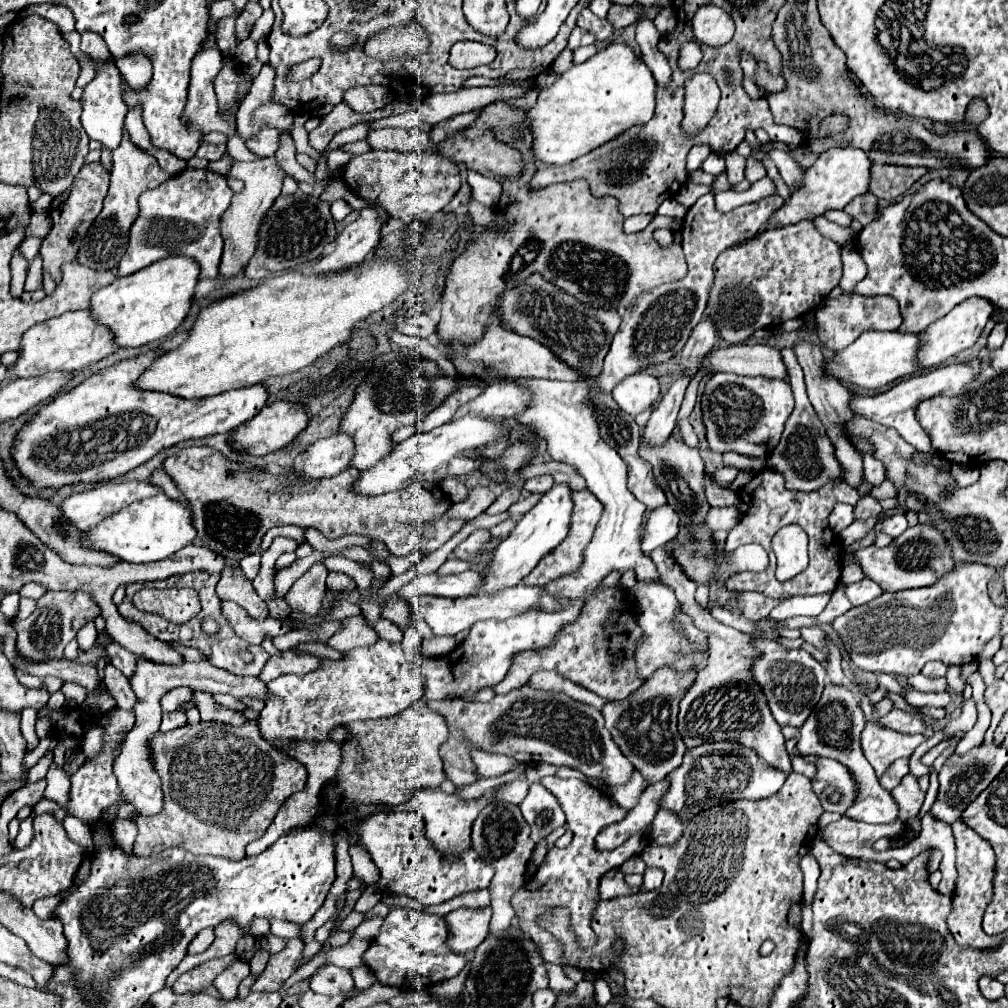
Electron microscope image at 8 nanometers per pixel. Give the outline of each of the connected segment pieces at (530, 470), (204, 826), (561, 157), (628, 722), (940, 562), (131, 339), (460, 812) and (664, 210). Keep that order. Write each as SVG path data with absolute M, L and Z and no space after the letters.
M554 460L534 462L534 464L520 470L520 478L524 478L524 480L528 480L532 476L540 476L540 474L550 474L550 476L554 476L556 484L566 484L572 490L584 490L586 488L586 480L574 468L568 468L568 464L560 464Z
M254 720L242 728L218 722L200 722L194 726L186 724L166 734L158 732L156 740L152 740L152 752L156 752L156 772L162 778L164 788L164 812L160 812L160 816L152 816L152 820L140 820L140 816L134 818L138 824L134 852L138 856L150 856L180 846L194 854L212 854L240 860L244 858L244 848L268 830L284 802L292 794L302 792L308 780L304 764L290 760L288 756L280 754L280 750L272 748L264 738L260 738L258 724Z
M608 44L586 62L576 64L568 72L560 74L552 86L542 88L534 106L522 108L526 112L522 124L528 126L532 134L534 160L544 162L546 166L564 166L592 152L592 148L606 144L608 140L612 140L612 136L624 132L624 128L630 128L632 124L646 124L654 112L654 94L656 80L652 80L652 72L648 72L646 64L638 58L638 54L634 54L634 50L630 50L630 46L626 44Z
M660 666L636 692L618 702L608 702L602 708L608 730L612 732L614 742L620 746L624 756L642 772L642 776L656 784L664 776L668 776L680 762L686 752L686 744L676 728L676 716L680 700L686 690L694 684L698 670L690 668L686 672L678 672L672 666Z
M914 526L908 528L902 536L898 536L890 546L878 548L862 548L854 554L854 560L862 564L862 570L866 572L868 578L880 584L884 592L898 592L898 590L908 590L908 588L922 588L922 586L932 586L936 584L944 574L948 574L954 568L954 558L952 558L952 548L944 534L936 530L934 526Z
M188 258L160 260L152 268L144 268L130 276L120 276L112 284L100 288L90 298L92 318L106 326L118 348L138 348L172 334L190 310L194 286L198 284L198 264Z
M420 786L408 802L394 806L394 810L396 812L402 812L402 810L420 812L424 816L425 826L428 828L426 834L432 840L432 844L436 844L436 848L440 848L440 852L452 854L452 852L462 852L470 846L472 820L480 814L480 808L484 808L484 804L488 804L490 800L492 800L492 794L484 794L478 800L460 800L460 798L452 798L452 794L446 794L440 788Z
M672 198L672 200L664 200L664 202L660 204L660 208L658 208L658 212L656 212L656 214L682 220L682 218L686 216L686 212L688 212L688 208L686 208L686 206L682 206L680 202L676 202L676 200Z

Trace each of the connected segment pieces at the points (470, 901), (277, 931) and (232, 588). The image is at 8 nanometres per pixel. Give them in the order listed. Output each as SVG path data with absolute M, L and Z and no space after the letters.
M484 888L484 890L460 894L460 896L444 902L440 906L428 906L426 912L438 914L438 916L446 916L446 914L450 914L456 908L486 908L488 904L490 904L490 892L488 892L488 888Z
M270 920L270 932L274 936L286 936L286 938L300 936L300 926L284 920Z
M228 560L228 566L224 566L224 568L226 568L224 576L220 578L220 582L216 586L218 598L240 604L256 620L266 620L268 618L266 602L256 594L256 590L252 588L252 582L244 576L240 566L236 562Z

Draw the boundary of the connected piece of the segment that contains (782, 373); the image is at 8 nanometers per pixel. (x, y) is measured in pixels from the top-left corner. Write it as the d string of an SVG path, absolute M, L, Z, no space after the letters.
M738 344L712 350L702 368L714 372L732 372L738 376L768 376L786 378L786 368L780 350L766 344Z

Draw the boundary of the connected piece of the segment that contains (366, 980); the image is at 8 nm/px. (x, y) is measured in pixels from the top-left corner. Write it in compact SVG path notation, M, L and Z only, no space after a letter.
M364 966L364 970L352 970L352 978L356 982L356 988L360 988L360 990L370 988L376 982L376 976L370 972L368 966Z

